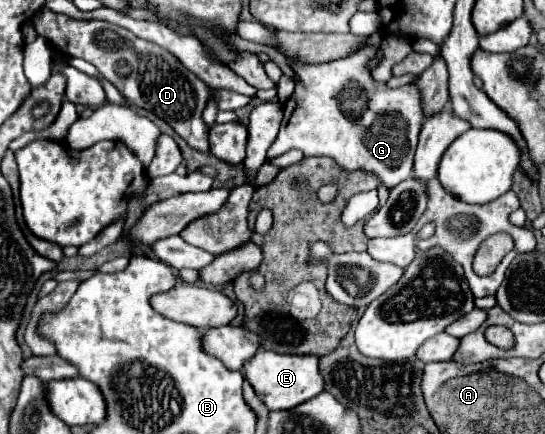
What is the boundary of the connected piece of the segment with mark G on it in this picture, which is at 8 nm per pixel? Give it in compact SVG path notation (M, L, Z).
M368 46L348 58L330 60L322 64L306 64L296 56L286 56L286 64L298 76L298 84L290 100L284 104L284 120L276 142L268 150L268 158L278 158L292 148L304 152L304 156L330 156L344 170L366 170L374 172L388 188L394 188L412 174L414 152L418 144L418 134L422 128L422 98L416 84L406 84L400 88L390 88L386 82L376 82L368 70L368 62L374 60L378 48Z

